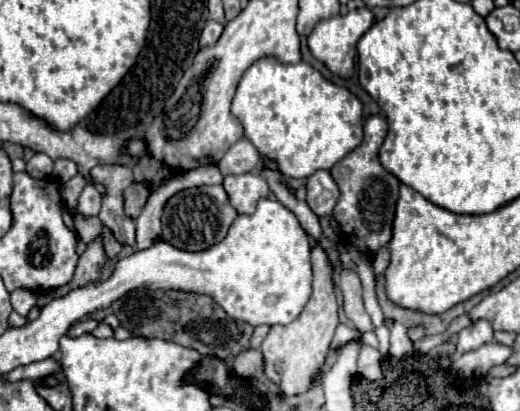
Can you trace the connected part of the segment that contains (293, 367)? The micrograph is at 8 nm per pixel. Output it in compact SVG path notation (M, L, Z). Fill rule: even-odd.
M322 245L312 247L312 271L314 271L314 283L312 283L312 295L298 319L294 319L288 325L274 325L268 333L268 337L262 343L264 363L266 363L266 375L280 385L280 389L286 395L302 393L310 387L314 375L320 371L326 353L330 349L334 331L338 327L338 303L334 293L334 267L330 263L328 251Z

